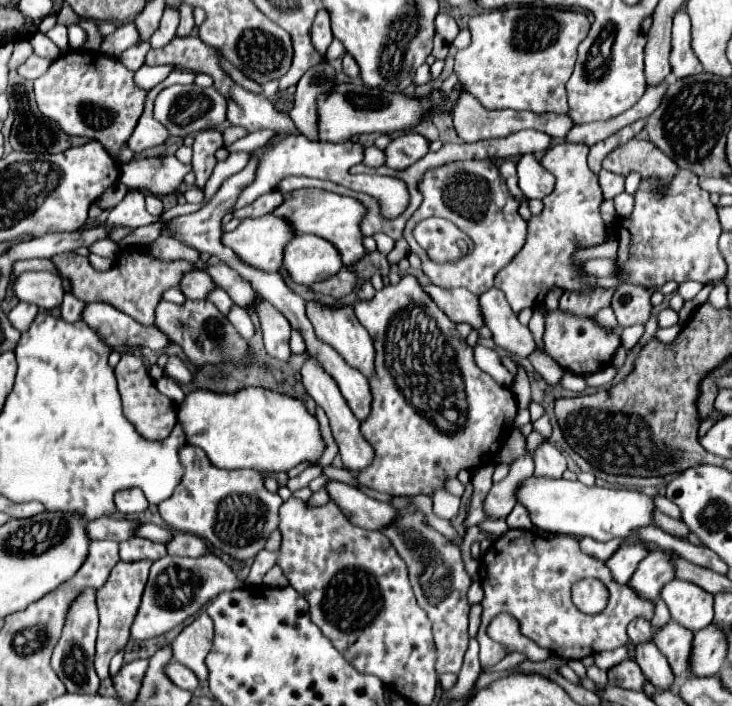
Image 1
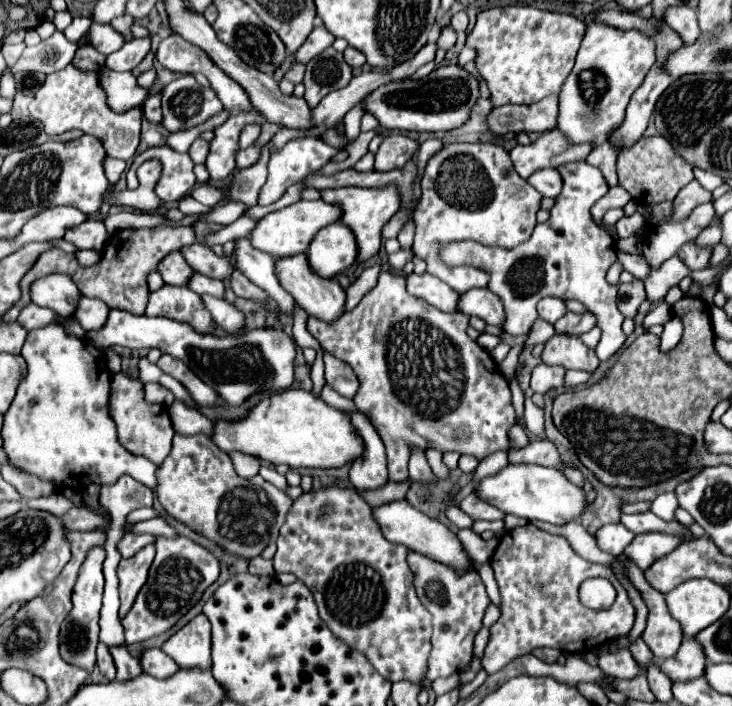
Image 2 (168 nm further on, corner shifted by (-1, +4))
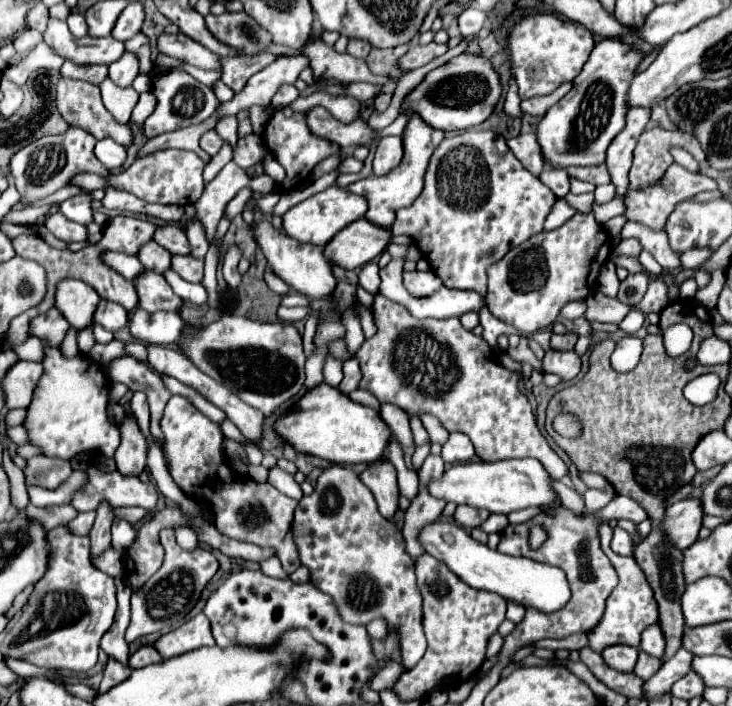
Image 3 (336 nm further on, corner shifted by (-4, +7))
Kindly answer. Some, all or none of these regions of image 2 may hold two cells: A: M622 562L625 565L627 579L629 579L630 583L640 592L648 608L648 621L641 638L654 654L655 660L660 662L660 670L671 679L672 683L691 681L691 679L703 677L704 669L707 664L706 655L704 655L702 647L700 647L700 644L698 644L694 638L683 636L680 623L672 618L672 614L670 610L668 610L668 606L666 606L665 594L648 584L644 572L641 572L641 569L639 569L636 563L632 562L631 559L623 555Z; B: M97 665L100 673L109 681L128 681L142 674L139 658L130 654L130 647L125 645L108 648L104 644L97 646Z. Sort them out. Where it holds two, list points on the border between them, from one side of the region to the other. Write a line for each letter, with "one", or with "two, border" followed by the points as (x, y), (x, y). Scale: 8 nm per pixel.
A: two, border (683, 636), (676, 652), (660, 662)
B: two, border (109, 648), (108, 651), (116, 669), (115, 679)

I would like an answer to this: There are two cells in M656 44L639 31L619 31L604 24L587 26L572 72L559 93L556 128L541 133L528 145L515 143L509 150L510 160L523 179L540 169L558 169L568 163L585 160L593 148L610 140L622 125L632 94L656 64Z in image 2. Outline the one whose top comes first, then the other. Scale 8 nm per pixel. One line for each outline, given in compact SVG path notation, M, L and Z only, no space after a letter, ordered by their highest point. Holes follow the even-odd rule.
M604 24L587 26L572 72L559 93L556 128L571 144L590 143L593 148L610 140L622 125L632 94L656 64L656 44L639 31L619 31Z
M559 129L541 133L536 141L528 145L515 143L509 150L510 160L523 179L540 169L558 169L568 163L585 160L593 151L590 143L574 145L566 140Z

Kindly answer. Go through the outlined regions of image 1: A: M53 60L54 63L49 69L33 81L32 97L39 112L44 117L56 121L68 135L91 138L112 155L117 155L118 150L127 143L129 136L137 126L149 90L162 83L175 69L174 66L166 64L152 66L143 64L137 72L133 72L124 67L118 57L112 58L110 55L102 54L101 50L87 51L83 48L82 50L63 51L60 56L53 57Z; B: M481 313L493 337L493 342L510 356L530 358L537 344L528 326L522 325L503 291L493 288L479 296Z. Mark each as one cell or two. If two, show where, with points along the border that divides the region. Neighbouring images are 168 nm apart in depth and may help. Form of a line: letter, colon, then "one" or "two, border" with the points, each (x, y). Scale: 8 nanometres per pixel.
A: two, border (134, 72), (134, 83), (147, 92)
B: one

